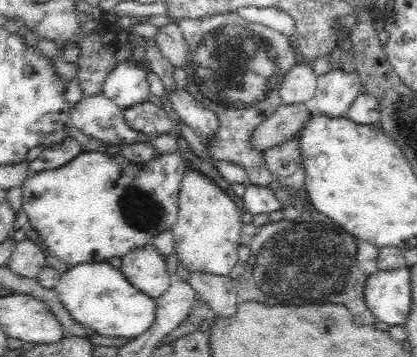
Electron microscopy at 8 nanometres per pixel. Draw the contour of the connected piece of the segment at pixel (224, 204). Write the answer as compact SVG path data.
M188 166L180 181L178 213L170 230L179 262L190 273L210 273L229 276L238 259L241 244L243 211L238 209L229 194L213 180Z

